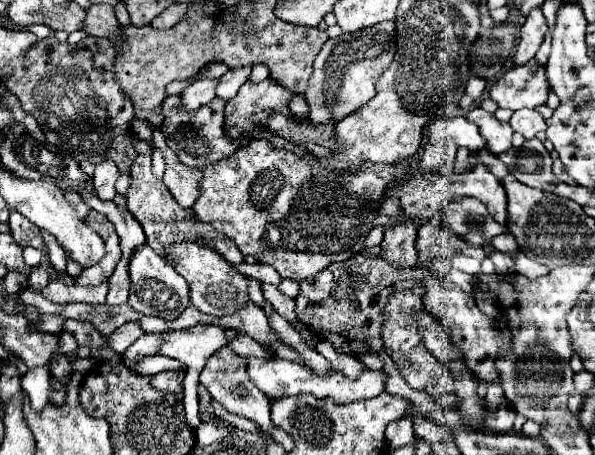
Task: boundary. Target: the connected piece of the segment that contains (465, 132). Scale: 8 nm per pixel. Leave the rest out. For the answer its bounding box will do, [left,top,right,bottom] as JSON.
[429,116,483,150]

